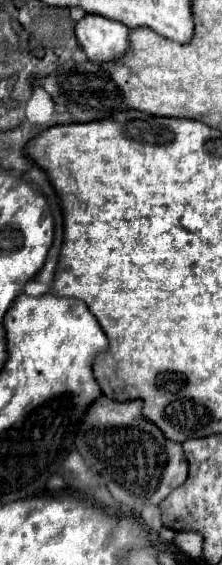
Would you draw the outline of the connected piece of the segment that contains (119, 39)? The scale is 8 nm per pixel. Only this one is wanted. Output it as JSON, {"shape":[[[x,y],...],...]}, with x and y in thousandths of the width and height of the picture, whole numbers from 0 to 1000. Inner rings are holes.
{"shape":[[[383,28],[338,42],[338,64],[392,103],[437,113],[527,110],[581,92],[590,53],[464,28]]]}

